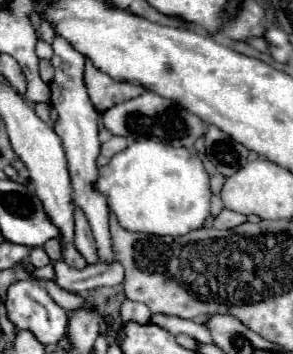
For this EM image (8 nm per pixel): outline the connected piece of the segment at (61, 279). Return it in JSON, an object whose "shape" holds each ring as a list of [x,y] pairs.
{"shape":[[[63,260],[55,262],[57,284],[71,292],[83,292],[97,286],[117,286],[123,282],[123,266],[115,262],[99,262],[95,266],[85,266],[81,270],[67,266]]]}

